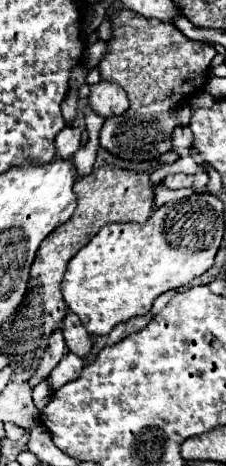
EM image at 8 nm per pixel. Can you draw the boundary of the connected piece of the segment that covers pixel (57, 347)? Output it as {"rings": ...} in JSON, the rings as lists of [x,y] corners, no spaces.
{"rings":[[[56,329],[56,331],[50,333],[50,337],[48,337],[48,345],[46,345],[44,355],[42,355],[42,361],[40,361],[38,369],[34,371],[34,377],[32,377],[28,383],[30,383],[32,387],[36,387],[44,377],[48,377],[50,371],[52,371],[52,369],[58,365],[58,361],[62,359],[64,351],[66,351],[66,345],[64,345],[62,331]]]}

